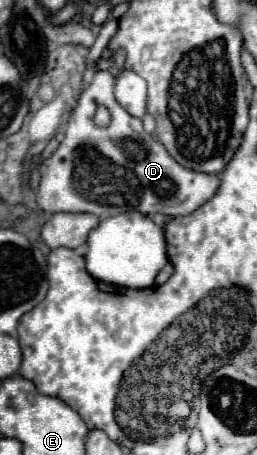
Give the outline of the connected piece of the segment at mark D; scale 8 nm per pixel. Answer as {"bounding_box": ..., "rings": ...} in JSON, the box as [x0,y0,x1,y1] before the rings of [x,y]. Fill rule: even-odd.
{"bounding_box":[39,71,217,219],"rings":[[[97,71],[93,83],[79,95],[79,105],[71,111],[61,145],[39,169],[39,207],[47,213],[93,213],[99,219],[125,211],[139,211],[143,215],[163,213],[167,217],[193,213],[217,191],[217,175],[181,167],[167,149],[143,129],[141,121],[115,101],[113,83],[115,77],[111,71]],[[99,105],[105,105],[111,113],[107,129],[99,129],[93,121]]]}

